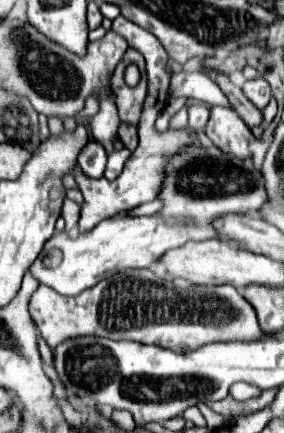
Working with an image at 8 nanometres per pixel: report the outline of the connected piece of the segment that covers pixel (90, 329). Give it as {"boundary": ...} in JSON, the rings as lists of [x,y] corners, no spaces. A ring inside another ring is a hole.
{"boundary":[[[148,268],[118,272],[74,298],[60,296],[52,288],[40,284],[30,300],[30,312],[38,324],[42,338],[50,348],[56,348],[64,340],[78,338],[78,336],[102,336],[110,340],[134,340],[140,344],[156,344],[162,348],[170,348],[174,352],[184,352],[184,350],[196,350],[212,342],[234,342],[234,340],[254,342],[268,336],[258,324],[256,310],[246,298],[238,294],[236,288],[228,284],[224,286],[176,284],[170,280],[156,278]]]}

